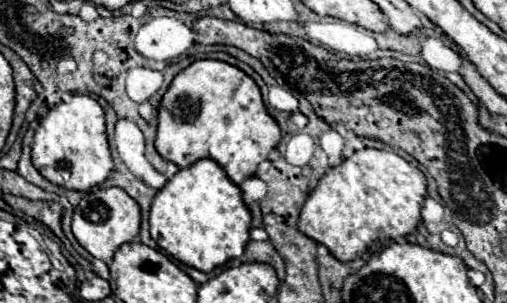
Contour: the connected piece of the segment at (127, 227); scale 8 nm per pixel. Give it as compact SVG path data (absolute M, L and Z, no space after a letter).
M109 187L109 189L93 189L83 195L81 203L75 207L73 213L73 235L77 241L97 259L109 263L115 251L137 239L141 225L141 209L135 199L131 199L123 189Z

